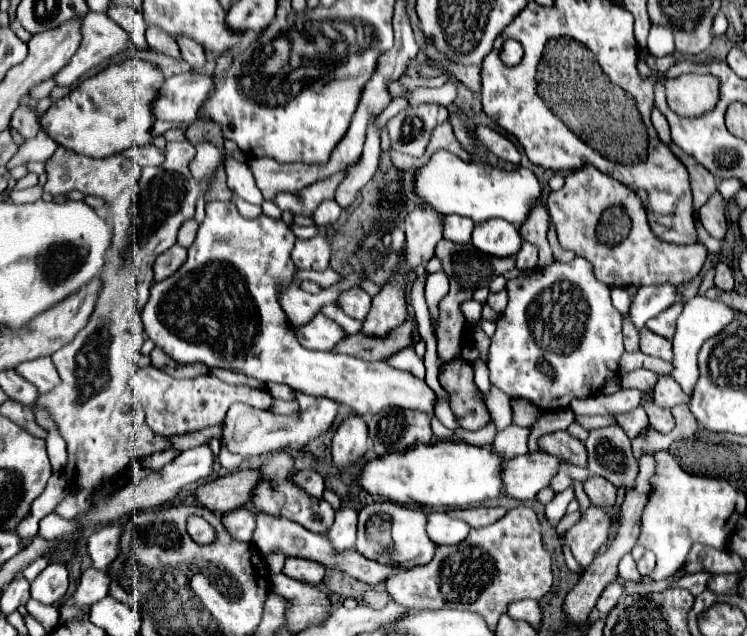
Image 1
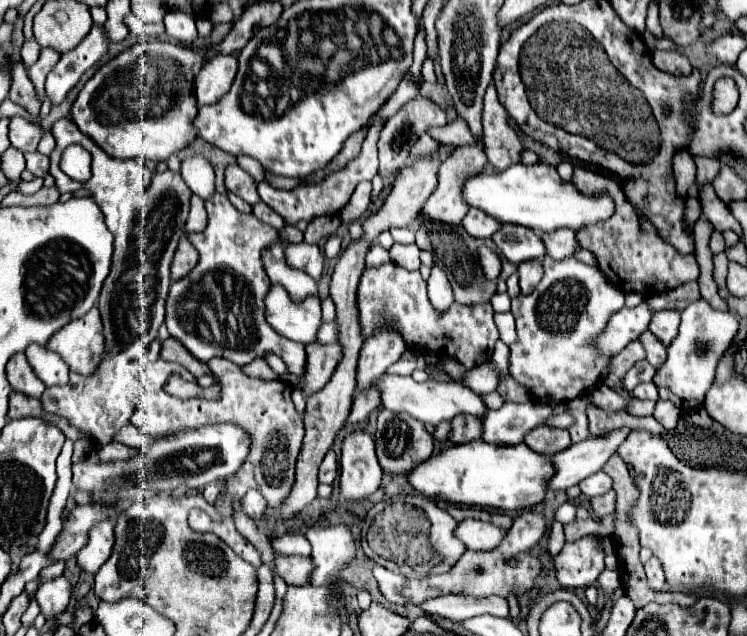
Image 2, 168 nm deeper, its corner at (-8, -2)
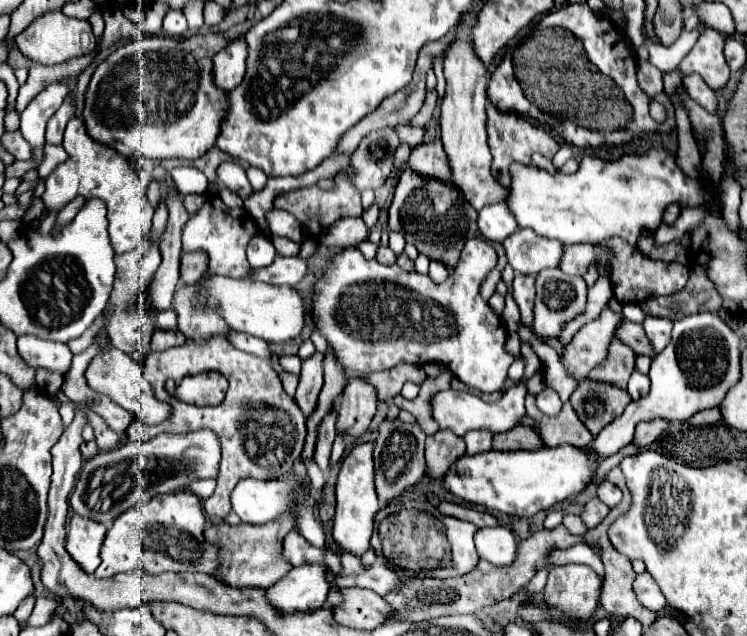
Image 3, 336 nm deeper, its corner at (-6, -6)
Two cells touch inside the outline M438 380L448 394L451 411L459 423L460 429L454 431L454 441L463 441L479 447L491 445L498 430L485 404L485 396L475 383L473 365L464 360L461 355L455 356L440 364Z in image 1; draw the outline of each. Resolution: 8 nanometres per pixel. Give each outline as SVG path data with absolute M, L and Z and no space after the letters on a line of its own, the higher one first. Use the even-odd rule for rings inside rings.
M461 355L440 364L438 380L448 394L451 411L459 423L460 429L476 431L492 421L489 409L485 404L485 396L475 383L473 365L464 360Z
M491 421L485 427L476 431L465 429L455 430L453 439L454 441L463 441L475 446L485 447L491 445L497 433L498 430L495 427L495 423Z

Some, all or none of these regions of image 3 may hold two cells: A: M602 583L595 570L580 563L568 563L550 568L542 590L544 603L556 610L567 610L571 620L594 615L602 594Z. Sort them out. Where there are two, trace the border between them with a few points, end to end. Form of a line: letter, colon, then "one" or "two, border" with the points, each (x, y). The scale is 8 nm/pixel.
A: one

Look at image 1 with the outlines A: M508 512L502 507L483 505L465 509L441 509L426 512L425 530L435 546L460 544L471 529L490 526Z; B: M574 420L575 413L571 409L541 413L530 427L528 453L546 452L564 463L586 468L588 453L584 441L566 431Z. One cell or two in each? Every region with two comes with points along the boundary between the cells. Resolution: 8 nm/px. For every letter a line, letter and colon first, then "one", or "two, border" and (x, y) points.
A: two, border (446, 510), (445, 512), (449, 516), (462, 519), (472, 528)
B: two, border (565, 431), (559, 430), (547, 434), (539, 442), (539, 445), (545, 451)

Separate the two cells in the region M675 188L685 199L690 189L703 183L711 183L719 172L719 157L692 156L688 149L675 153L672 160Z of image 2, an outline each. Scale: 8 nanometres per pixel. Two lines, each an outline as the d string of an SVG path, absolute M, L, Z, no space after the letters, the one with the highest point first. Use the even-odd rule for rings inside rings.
M688 149L675 153L672 160L672 169L675 177L675 188L680 198L685 199L690 189L697 186L696 165Z
M694 156L697 186L711 183L719 172L719 157Z

